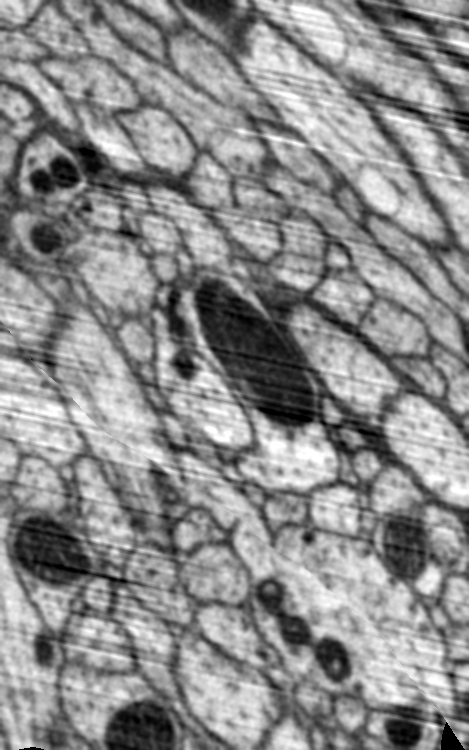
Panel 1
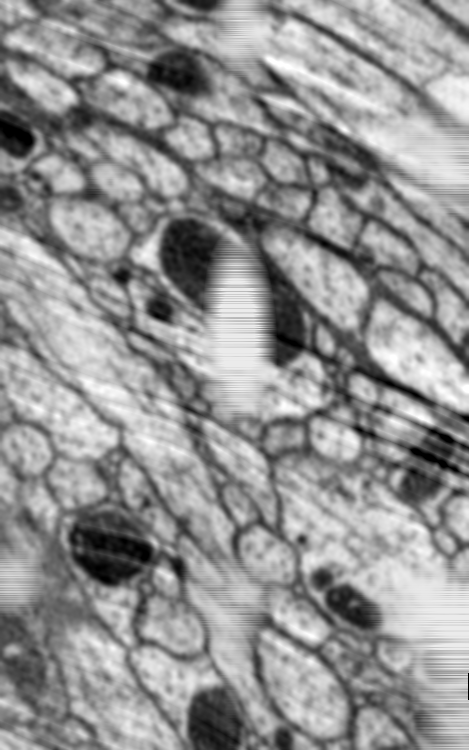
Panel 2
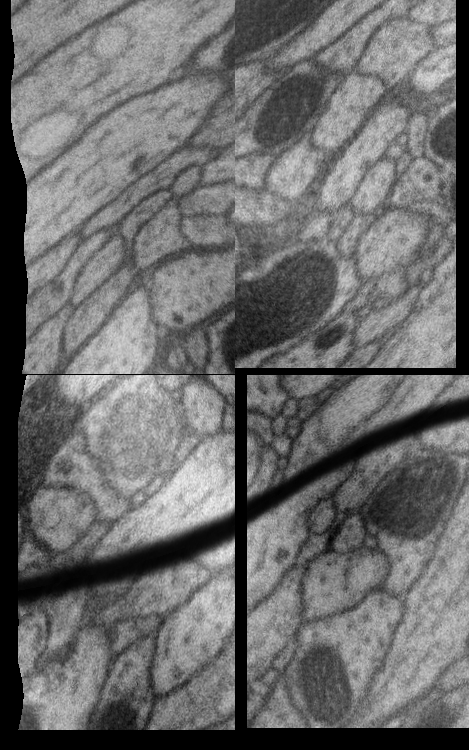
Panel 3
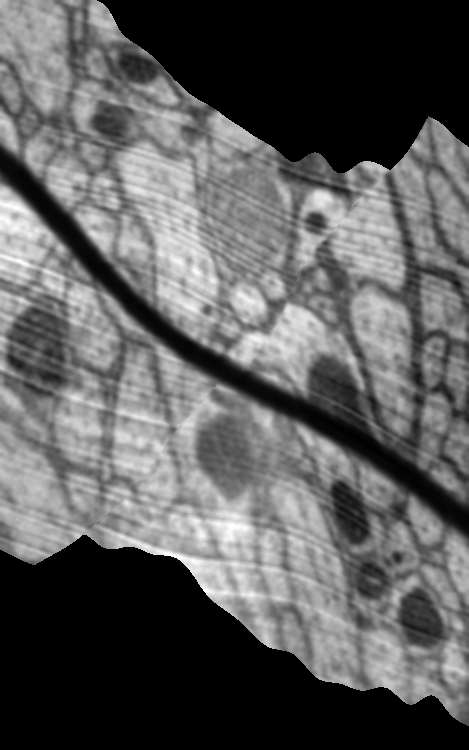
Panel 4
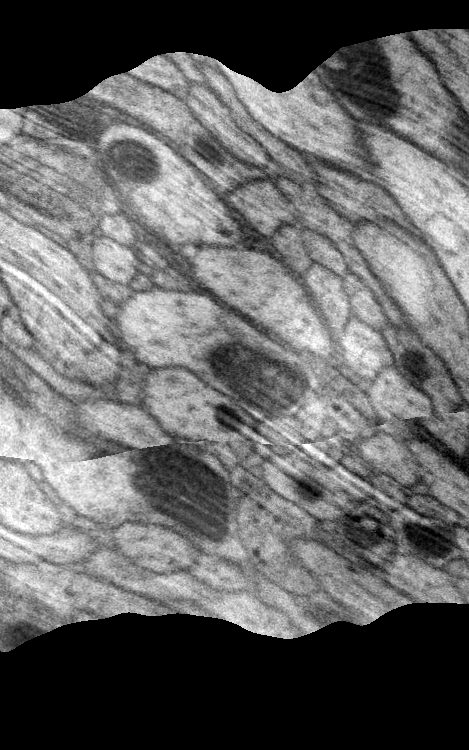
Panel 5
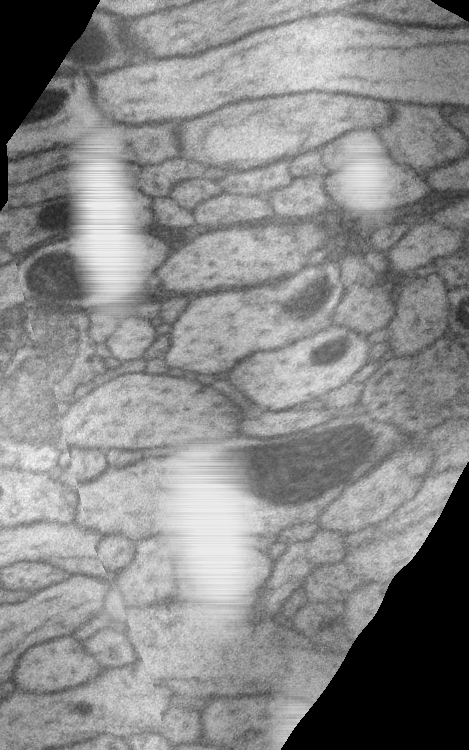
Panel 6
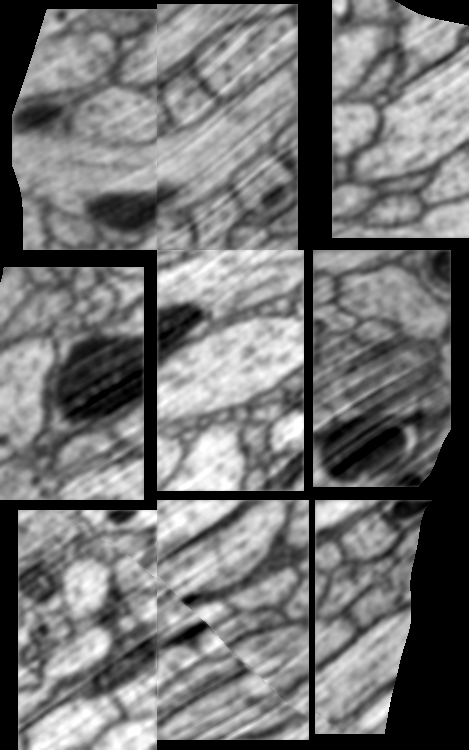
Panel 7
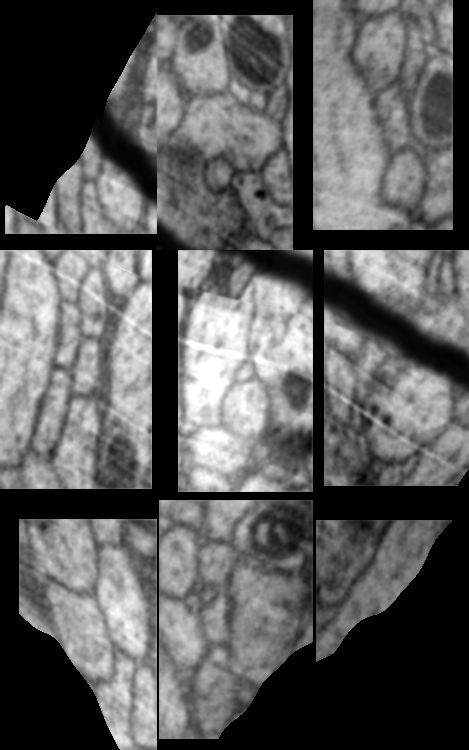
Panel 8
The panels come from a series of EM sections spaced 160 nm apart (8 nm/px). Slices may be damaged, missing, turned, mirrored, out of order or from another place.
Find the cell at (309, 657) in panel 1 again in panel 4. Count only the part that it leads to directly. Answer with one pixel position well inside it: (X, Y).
(187, 286)

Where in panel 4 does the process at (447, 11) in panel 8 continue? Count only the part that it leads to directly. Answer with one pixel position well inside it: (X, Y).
(22, 236)

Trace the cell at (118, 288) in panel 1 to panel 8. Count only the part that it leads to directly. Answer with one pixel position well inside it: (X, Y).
(246, 404)

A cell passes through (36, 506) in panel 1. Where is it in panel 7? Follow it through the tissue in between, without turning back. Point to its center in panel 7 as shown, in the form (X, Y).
(164, 237)

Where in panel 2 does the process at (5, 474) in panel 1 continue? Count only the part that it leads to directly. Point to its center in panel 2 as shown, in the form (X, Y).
(27, 449)

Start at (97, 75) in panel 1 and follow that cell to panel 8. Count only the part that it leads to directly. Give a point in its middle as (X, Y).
(65, 547)

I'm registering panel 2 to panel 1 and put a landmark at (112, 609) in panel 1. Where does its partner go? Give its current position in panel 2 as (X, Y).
(163, 583)

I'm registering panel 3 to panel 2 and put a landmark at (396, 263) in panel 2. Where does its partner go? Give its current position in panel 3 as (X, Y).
(111, 281)

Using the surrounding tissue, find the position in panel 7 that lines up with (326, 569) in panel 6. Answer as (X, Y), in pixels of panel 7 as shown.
(41, 276)

